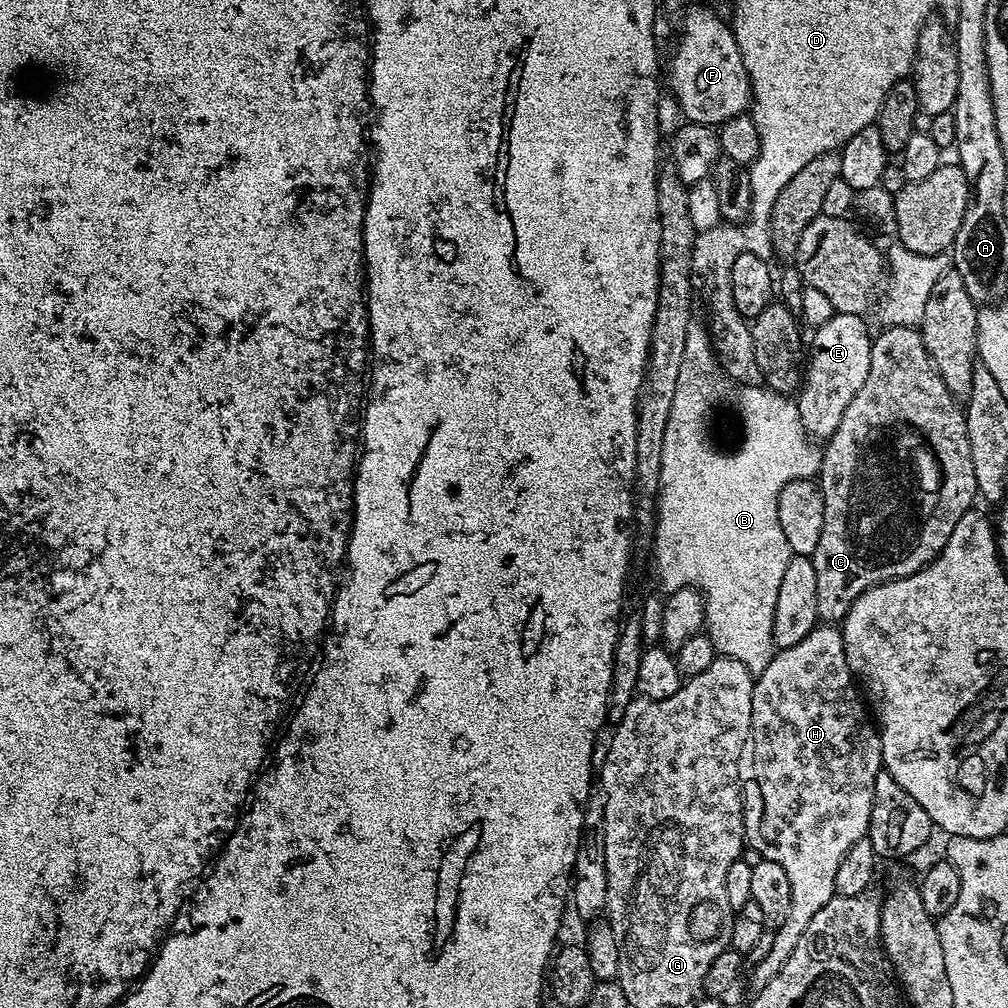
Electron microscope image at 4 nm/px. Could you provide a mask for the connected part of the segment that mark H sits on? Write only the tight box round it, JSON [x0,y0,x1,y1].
[750,626,882,990]

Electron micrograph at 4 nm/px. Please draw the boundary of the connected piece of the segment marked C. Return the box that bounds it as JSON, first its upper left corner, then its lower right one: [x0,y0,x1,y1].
[811,326,977,622]

